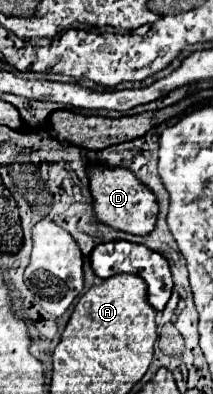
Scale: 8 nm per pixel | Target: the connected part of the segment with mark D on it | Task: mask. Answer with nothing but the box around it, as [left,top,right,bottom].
[88,163,158,235]

